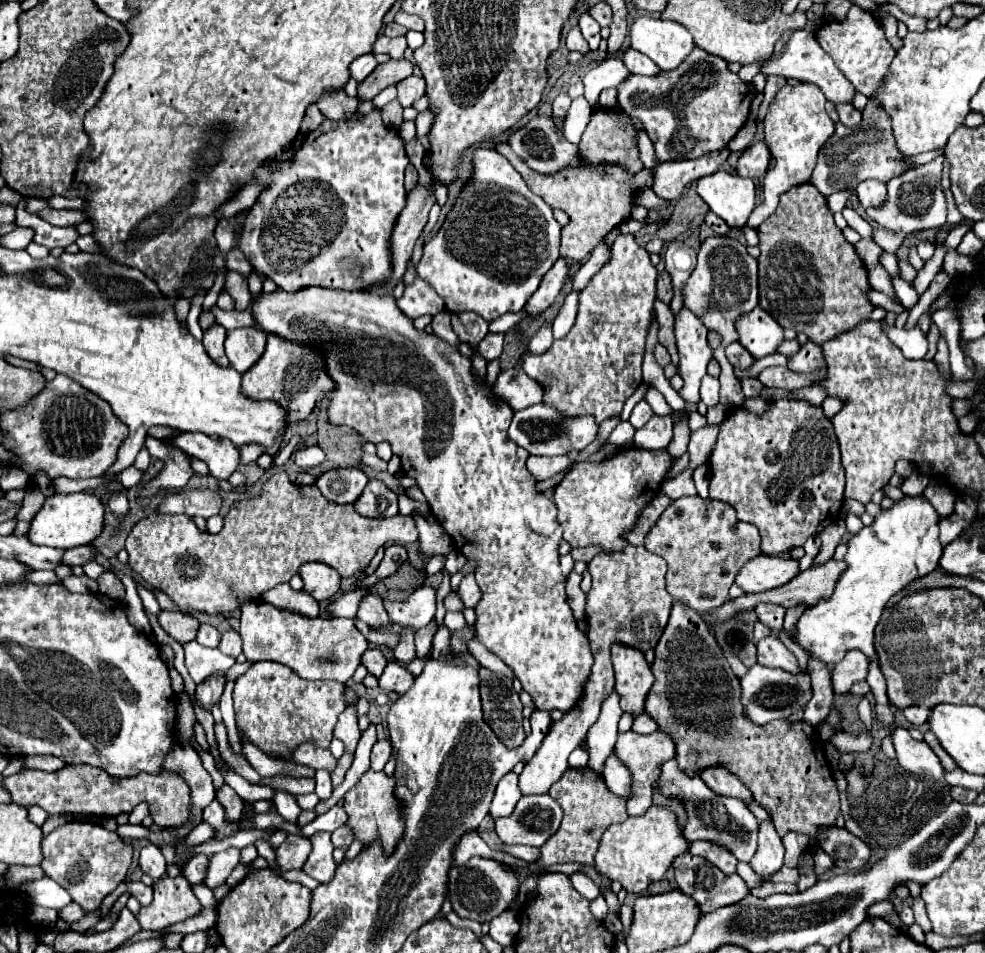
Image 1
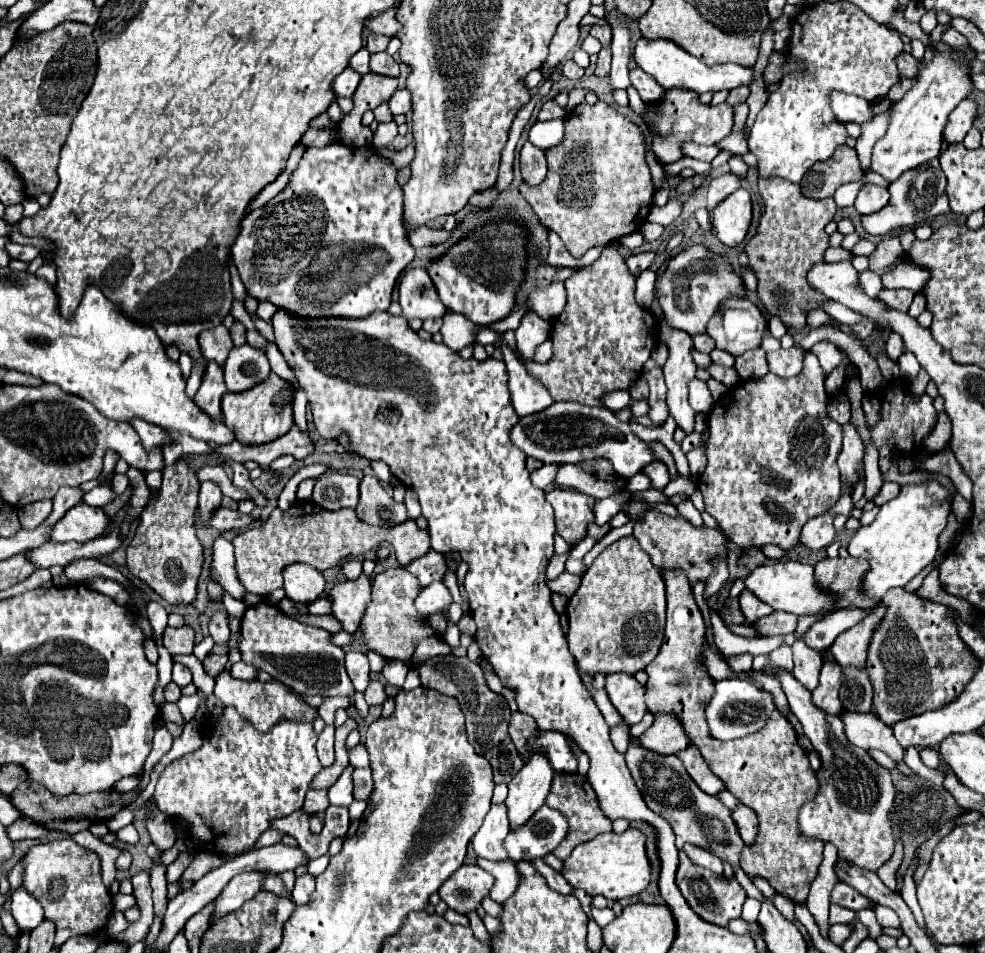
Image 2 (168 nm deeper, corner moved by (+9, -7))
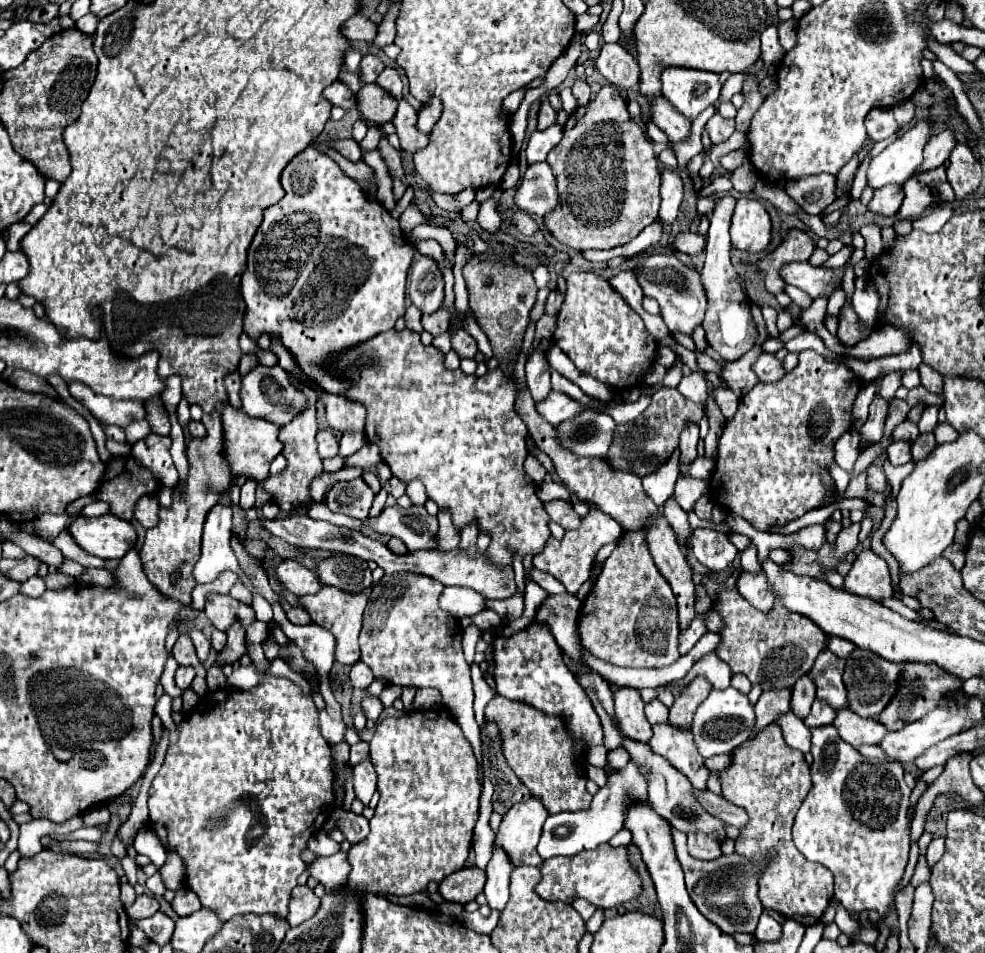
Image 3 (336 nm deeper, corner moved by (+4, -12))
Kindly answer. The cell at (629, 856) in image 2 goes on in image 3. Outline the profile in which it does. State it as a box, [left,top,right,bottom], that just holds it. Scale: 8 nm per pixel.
[536,843,640,909]

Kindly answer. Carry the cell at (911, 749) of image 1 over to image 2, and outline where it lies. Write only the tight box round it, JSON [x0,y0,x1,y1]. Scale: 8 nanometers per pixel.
[841,712,905,762]

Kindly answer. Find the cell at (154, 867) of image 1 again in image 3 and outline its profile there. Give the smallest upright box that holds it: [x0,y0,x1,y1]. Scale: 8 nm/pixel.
[126,895,160,923]

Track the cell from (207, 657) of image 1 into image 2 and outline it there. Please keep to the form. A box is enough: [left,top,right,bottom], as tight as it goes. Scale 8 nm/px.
[173,664,191,686]

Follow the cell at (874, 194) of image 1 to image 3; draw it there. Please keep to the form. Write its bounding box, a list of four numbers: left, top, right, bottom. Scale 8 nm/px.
[868,185,904,215]

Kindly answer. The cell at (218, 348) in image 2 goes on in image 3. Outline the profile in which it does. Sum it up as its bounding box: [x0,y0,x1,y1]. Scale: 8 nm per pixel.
[226,373,241,408]

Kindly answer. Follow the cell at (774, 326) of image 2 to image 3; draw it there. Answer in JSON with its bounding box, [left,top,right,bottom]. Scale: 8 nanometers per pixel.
[776,309,794,332]

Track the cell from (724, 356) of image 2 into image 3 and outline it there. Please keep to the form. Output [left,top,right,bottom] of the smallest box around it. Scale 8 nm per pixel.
[698,353,722,373]

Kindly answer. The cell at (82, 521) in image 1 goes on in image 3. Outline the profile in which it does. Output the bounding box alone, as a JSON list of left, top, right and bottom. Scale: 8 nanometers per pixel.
[70,513,136,559]

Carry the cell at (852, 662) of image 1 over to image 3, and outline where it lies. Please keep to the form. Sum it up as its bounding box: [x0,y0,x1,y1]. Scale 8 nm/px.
[804,701,836,729]

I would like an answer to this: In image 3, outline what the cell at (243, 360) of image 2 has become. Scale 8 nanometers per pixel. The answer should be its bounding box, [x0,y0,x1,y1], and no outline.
[240,365,310,427]

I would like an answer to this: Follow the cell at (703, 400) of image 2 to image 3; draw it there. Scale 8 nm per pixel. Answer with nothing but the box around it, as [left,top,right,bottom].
[676,373,706,403]

